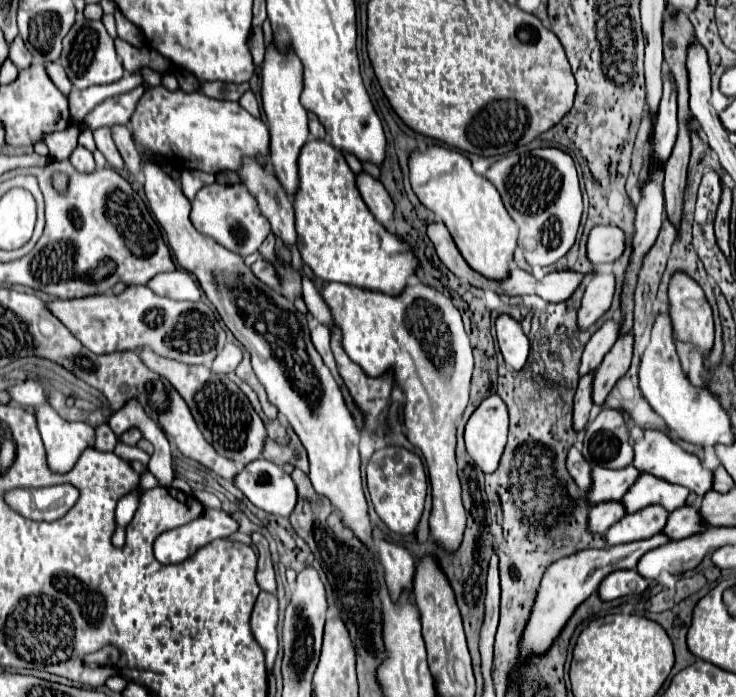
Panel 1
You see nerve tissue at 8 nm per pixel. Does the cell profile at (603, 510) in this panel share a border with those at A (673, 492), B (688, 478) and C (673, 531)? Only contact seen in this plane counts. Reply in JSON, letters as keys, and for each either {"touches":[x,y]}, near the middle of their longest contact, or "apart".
{"A":{"touches":[624,506]},"B":"apart","C":"apart"}

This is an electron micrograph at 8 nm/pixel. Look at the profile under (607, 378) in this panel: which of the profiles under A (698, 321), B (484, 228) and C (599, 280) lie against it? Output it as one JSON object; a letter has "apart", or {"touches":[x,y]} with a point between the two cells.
{"A":"apart","B":"apart","C":"apart"}

